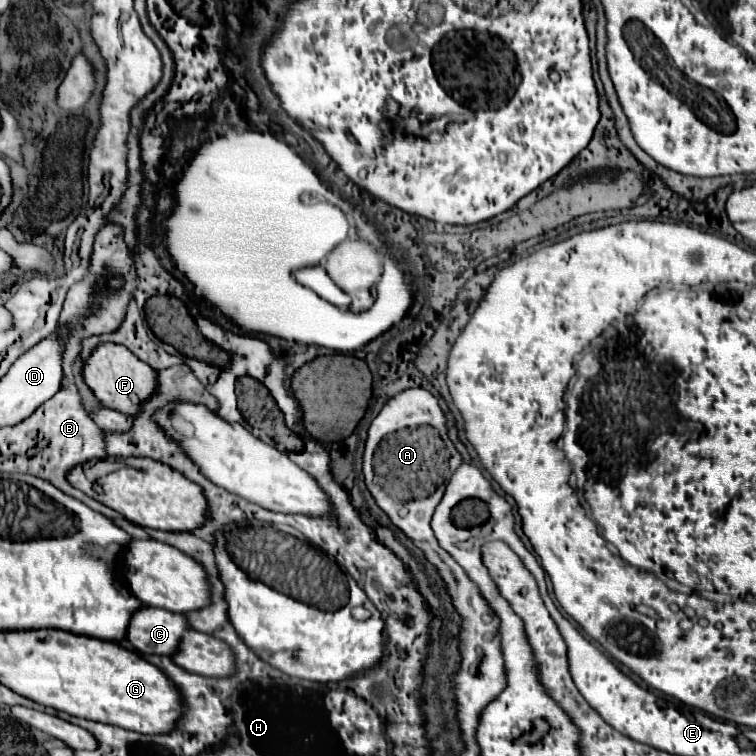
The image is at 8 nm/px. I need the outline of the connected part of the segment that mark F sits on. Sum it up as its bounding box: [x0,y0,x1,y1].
[83,343,157,417]

